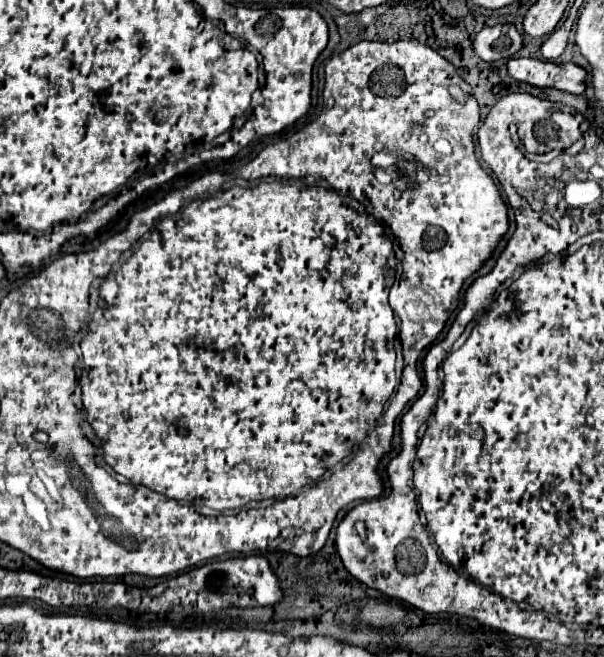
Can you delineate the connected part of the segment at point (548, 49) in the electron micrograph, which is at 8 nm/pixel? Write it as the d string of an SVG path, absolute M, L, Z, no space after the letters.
M570 13L570 17L564 21L564 25L562 25L560 29L552 31L552 33L548 35L548 39L544 41L544 45L542 45L542 55L544 55L546 61L556 61L556 59L562 55L562 51L566 49L572 21L574 21L574 13Z

